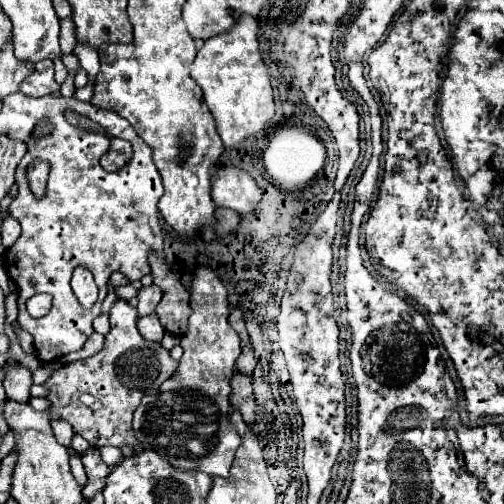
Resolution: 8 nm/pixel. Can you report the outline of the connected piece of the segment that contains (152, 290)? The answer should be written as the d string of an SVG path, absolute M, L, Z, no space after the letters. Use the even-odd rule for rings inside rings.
M151 284L151 286L143 286L141 290L139 290L139 306L137 306L137 310L139 310L139 316L143 316L143 314L153 314L155 312L155 306L161 302L161 298L163 298L163 292L161 292L161 288L159 286L155 286L155 284Z

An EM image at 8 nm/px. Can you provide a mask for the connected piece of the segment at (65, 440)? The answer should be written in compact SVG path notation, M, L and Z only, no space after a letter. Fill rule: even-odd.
M53 420L53 434L63 446L69 446L73 438L73 428L65 420Z

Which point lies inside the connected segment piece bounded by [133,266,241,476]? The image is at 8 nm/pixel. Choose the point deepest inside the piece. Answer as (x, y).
(186, 421)

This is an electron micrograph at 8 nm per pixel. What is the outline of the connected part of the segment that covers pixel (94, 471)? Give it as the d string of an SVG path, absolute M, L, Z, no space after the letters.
M89 448L89 450L83 454L81 460L83 460L85 472L87 472L87 478L89 478L89 482L87 482L85 490L83 490L83 496L89 500L89 498L93 498L95 492L99 492L99 490L105 488L103 482L105 482L107 474L109 474L109 466L101 460L97 448Z

